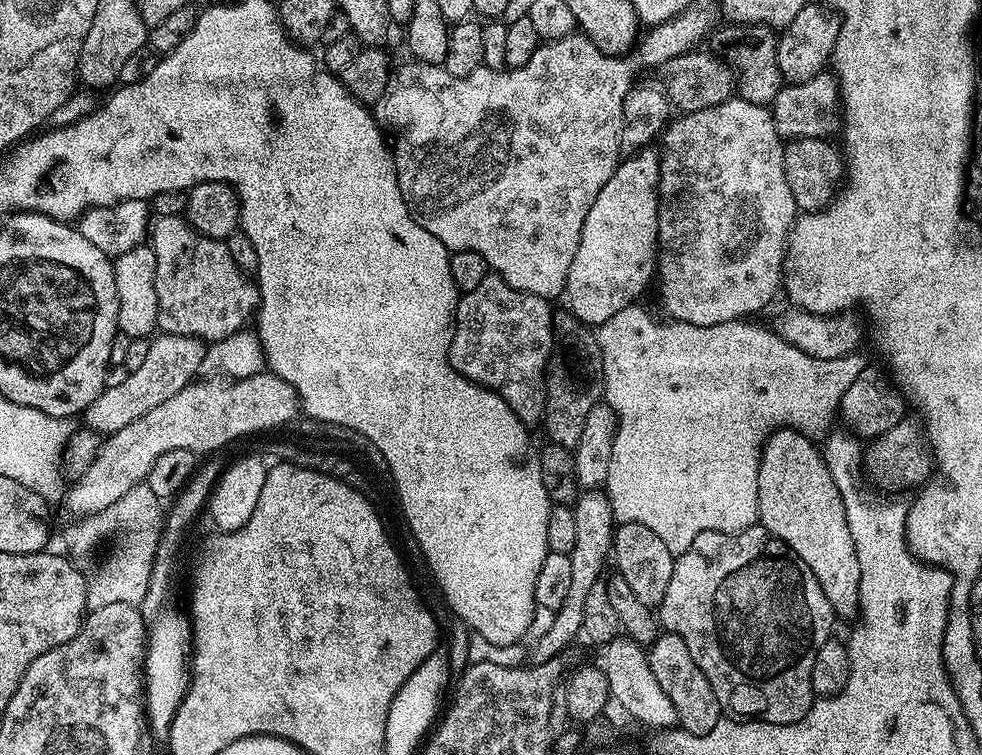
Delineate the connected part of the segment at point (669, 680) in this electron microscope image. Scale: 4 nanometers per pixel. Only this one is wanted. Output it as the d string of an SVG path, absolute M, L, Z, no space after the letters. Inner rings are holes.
M661 631L656 641L647 645L646 651L650 671L654 673L654 678L658 678L658 683L662 685L662 691L669 696L674 710L678 710L679 727L695 736L710 734L710 730L714 730L714 726L718 726L722 718L722 709L718 698L714 698L710 682L706 682L706 674L702 674L698 662L694 662L690 655L686 642L682 642L678 634Z

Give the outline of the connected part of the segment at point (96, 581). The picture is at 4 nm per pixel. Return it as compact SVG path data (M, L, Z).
M145 482L136 484L132 490L122 494L122 498L114 502L114 506L93 516L77 519L77 524L69 526L67 551L73 557L86 555L99 540L104 540L107 536L120 536L116 549L109 554L108 561L100 568L100 573L94 578L91 577L88 585L89 609L99 610L102 606L111 606L117 602L128 602L137 606L142 604L147 596L147 587L150 586L156 543L160 541L165 517L162 501Z

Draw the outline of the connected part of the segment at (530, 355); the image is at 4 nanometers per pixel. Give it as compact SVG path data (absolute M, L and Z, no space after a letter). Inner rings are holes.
M490 274L474 290L463 293L456 302L456 322L452 330L448 361L470 382L496 392L525 422L539 421L544 415L544 374L552 356L551 303L534 294L514 290L503 278Z

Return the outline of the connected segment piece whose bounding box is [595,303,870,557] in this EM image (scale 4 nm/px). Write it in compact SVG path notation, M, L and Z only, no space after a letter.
M639 303L631 304L629 308L618 310L618 314L614 314L614 318L610 318L605 324L599 325L595 329L596 341L602 350L602 366L604 367L604 390L603 399L609 408L616 415L616 433L614 434L614 450L610 454L610 474L606 481L606 491L608 493L608 501L612 507L612 519L620 524L629 524L630 522L638 522L642 526L646 526L650 530L654 530L654 534L658 534L658 538L662 538L666 542L666 546L672 551L673 557L681 556L690 546L690 542L694 542L694 538L698 538L698 534L703 532L741 532L747 528L753 527L760 519L760 511L758 510L758 466L760 465L760 455L764 453L764 446L768 443L768 437L776 431L777 428L792 428L795 432L800 432L804 436L810 437L814 442L820 442L827 437L828 433L833 431L832 415L837 415L840 407L840 399L842 394L846 394L846 390L850 390L850 382L854 382L854 378L858 378L858 374L864 368L869 367L870 360L861 354L853 354L843 356L837 360L823 360L822 358L810 358L810 354L802 354L802 350L798 350L796 346L790 346L788 342L782 339L776 331L771 327L763 328L760 324L752 324L751 319L741 318L731 320L730 322L722 322L714 326L694 326L687 324L681 320L673 320L671 318L663 318L664 320L655 320L646 309L640 308Z

